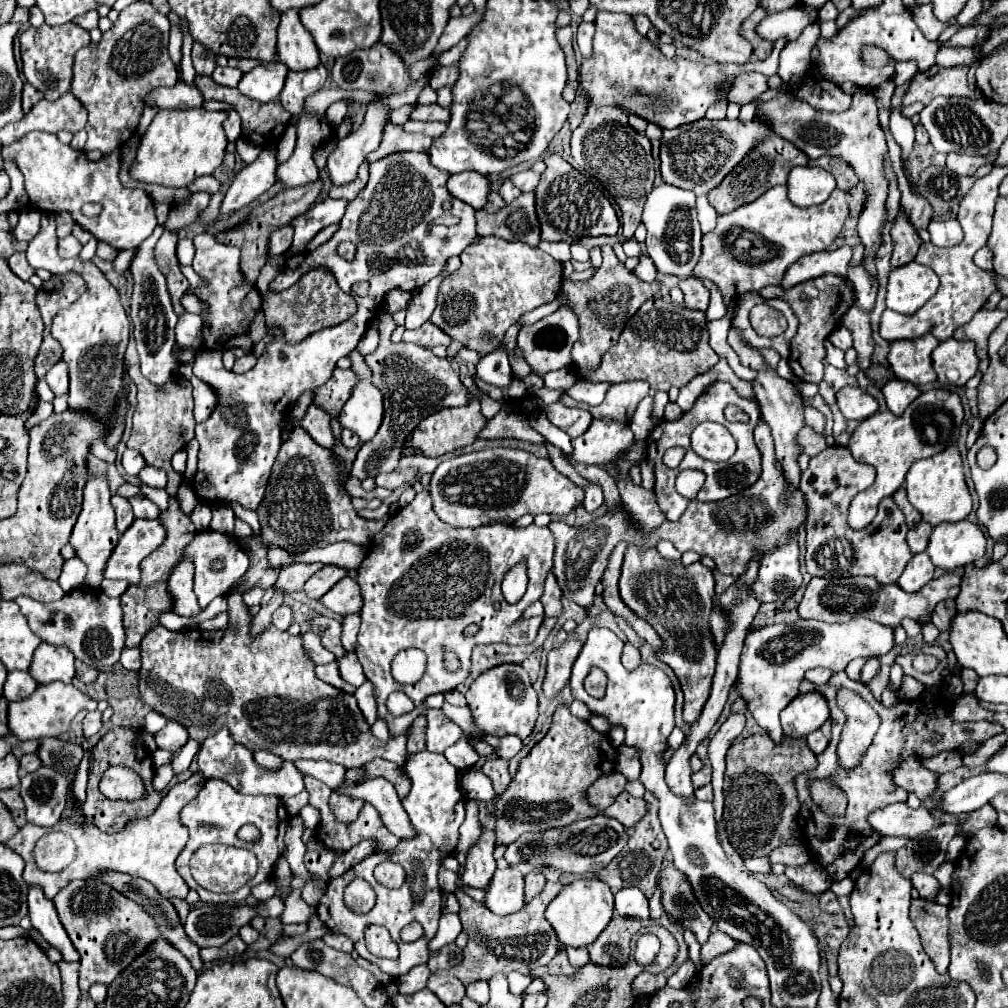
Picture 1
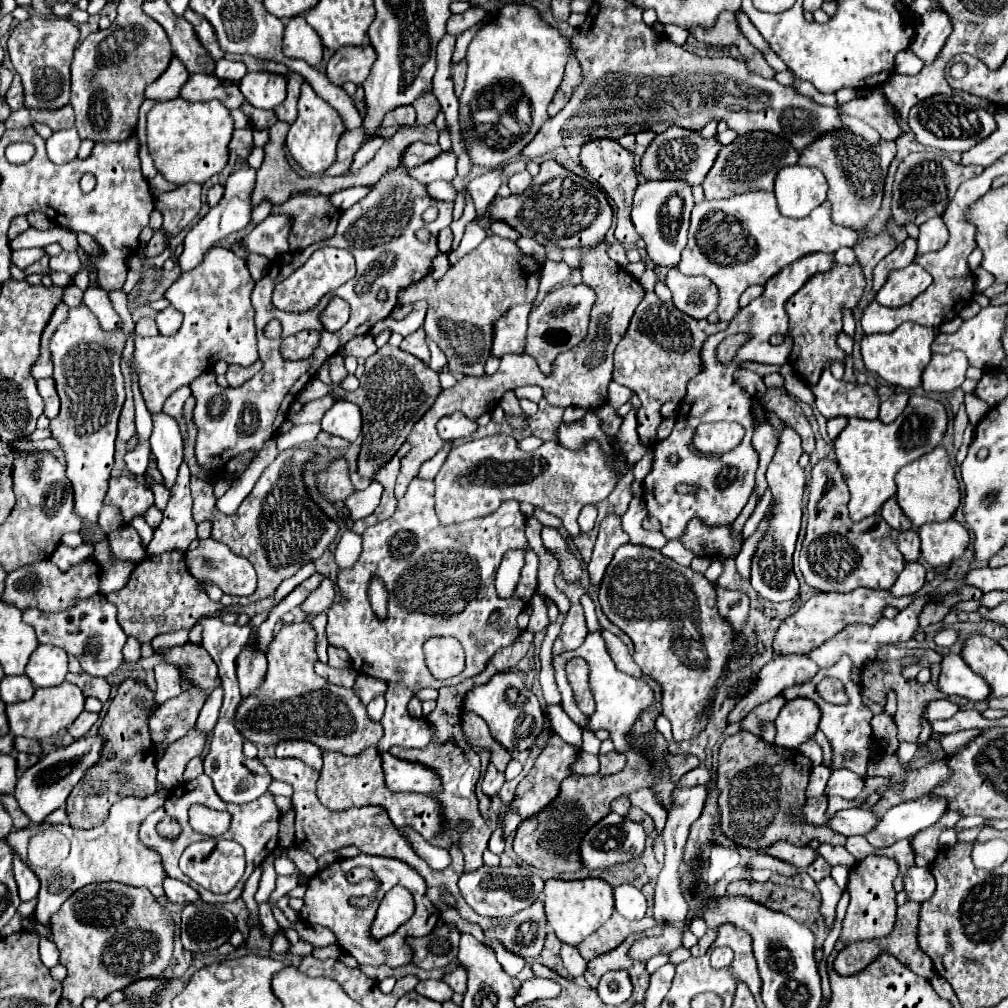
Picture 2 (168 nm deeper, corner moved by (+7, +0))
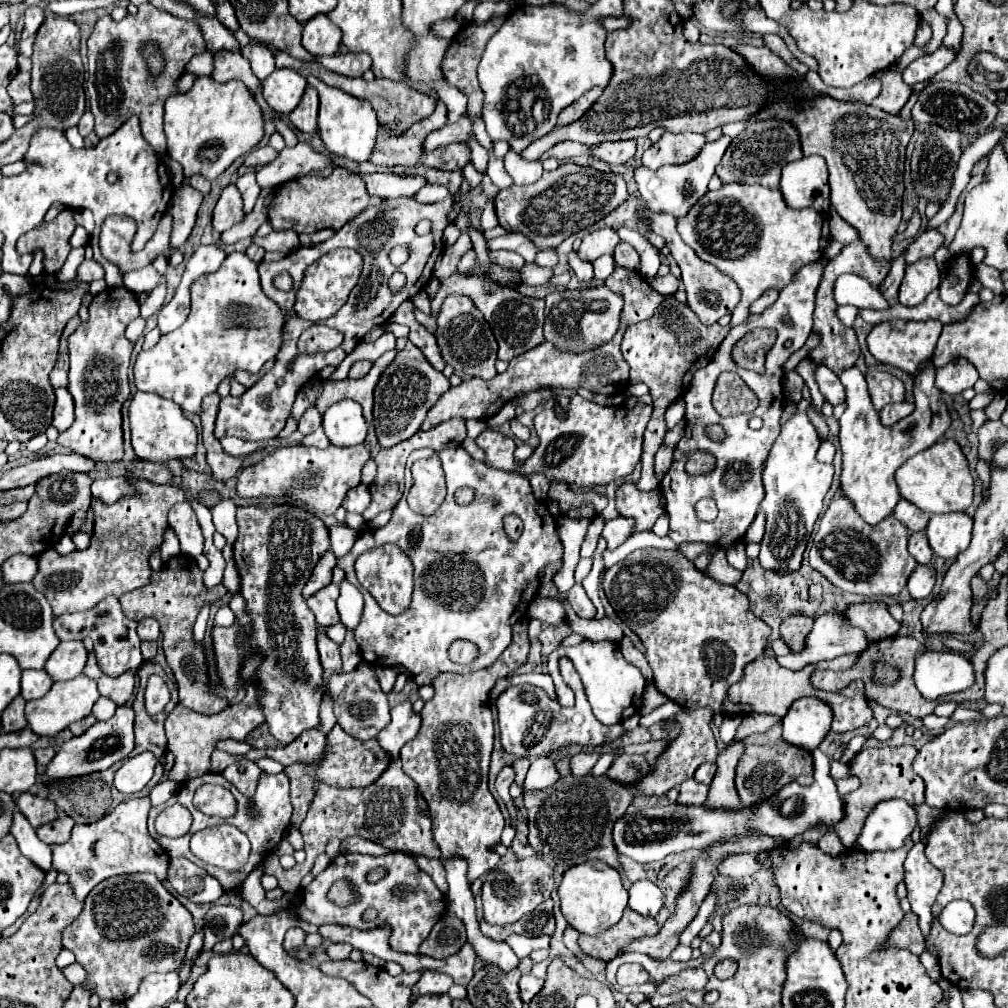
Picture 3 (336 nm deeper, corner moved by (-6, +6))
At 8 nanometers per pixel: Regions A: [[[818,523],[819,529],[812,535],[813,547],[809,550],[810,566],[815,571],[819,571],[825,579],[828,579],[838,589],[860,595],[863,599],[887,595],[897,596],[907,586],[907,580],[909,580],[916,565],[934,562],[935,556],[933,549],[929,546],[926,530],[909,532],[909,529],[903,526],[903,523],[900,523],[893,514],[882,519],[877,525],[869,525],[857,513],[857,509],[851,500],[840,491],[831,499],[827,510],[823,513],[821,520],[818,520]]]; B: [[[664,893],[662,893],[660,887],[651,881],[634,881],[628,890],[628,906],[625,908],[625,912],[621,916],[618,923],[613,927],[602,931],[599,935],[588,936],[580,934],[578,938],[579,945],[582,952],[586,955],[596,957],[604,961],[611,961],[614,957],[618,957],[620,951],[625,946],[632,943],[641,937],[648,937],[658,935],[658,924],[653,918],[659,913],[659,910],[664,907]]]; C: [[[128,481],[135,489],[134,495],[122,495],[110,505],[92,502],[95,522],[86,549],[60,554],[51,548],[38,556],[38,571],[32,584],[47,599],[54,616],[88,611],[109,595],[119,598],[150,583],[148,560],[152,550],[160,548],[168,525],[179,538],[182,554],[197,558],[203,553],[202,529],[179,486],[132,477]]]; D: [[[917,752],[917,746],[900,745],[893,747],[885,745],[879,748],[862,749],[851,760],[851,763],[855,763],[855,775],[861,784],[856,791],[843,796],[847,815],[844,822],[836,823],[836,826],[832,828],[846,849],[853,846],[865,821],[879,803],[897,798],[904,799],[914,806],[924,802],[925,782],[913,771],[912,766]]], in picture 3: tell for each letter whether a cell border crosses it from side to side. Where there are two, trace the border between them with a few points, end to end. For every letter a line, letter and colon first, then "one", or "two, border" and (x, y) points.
A: two, border (910, 532), (907, 539), (908, 552), (918, 563)
B: two, border (627, 906), (642, 915), (652, 917)
C: two, border (186, 501), (177, 502), (168, 511), (168, 524)
D: one

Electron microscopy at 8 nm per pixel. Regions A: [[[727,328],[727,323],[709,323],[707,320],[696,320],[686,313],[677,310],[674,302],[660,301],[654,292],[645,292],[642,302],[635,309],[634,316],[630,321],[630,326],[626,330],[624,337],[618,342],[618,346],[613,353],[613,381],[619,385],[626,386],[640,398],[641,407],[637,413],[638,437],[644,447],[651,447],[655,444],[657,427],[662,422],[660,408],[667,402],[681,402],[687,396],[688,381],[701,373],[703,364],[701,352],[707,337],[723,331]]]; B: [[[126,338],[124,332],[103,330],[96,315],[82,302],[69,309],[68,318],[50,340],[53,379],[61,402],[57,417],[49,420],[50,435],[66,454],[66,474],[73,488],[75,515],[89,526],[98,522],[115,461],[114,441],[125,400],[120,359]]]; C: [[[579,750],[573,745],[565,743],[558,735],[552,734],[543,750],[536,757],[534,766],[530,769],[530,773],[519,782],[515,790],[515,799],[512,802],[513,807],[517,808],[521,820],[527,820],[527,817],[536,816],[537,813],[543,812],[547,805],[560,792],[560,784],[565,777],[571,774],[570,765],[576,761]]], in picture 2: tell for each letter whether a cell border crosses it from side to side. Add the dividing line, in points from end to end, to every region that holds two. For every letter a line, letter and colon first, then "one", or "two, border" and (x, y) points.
A: one
B: one
C: one

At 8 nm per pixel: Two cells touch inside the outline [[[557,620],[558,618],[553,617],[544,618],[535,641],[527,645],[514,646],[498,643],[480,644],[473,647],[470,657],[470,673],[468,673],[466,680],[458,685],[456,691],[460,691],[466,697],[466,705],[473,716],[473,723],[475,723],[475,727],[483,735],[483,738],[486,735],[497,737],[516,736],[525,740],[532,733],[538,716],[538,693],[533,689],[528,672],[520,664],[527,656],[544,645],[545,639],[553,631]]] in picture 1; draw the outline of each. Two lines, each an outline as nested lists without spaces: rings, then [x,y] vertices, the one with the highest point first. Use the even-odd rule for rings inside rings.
[[[546,617],[540,625],[538,635],[533,643],[527,645],[506,645],[498,644],[480,644],[473,647],[470,657],[470,673],[466,680],[458,685],[456,691],[466,694],[471,682],[474,681],[480,673],[487,672],[487,669],[495,668],[496,665],[506,663],[522,664],[523,660],[531,653],[541,648],[547,636],[553,631],[558,618]]]
[[[506,663],[487,669],[471,682],[464,696],[473,723],[483,738],[486,735],[516,736],[525,740],[532,733],[538,716],[538,693],[533,689],[527,673],[520,664]]]

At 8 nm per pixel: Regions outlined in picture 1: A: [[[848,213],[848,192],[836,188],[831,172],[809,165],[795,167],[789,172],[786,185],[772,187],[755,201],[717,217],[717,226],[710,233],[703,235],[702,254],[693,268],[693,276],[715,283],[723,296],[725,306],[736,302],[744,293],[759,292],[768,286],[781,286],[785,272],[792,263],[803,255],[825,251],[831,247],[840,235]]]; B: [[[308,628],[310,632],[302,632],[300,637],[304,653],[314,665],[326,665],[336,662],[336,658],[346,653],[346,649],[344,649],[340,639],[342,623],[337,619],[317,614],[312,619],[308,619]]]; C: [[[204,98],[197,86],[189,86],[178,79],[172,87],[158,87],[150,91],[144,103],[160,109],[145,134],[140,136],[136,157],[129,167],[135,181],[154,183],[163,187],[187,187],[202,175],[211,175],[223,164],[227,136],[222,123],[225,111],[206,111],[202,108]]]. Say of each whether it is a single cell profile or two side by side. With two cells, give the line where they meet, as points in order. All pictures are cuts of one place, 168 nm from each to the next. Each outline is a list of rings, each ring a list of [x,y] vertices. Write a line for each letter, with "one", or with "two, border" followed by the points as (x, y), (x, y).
A: two, border (786, 185), (788, 198), (799, 206), (818, 204), (825, 200), (836, 188)
B: two, border (310, 632), (314, 632), (319, 637), (320, 642), (336, 657)
C: two, border (201, 108), (164, 108), (160, 110)

